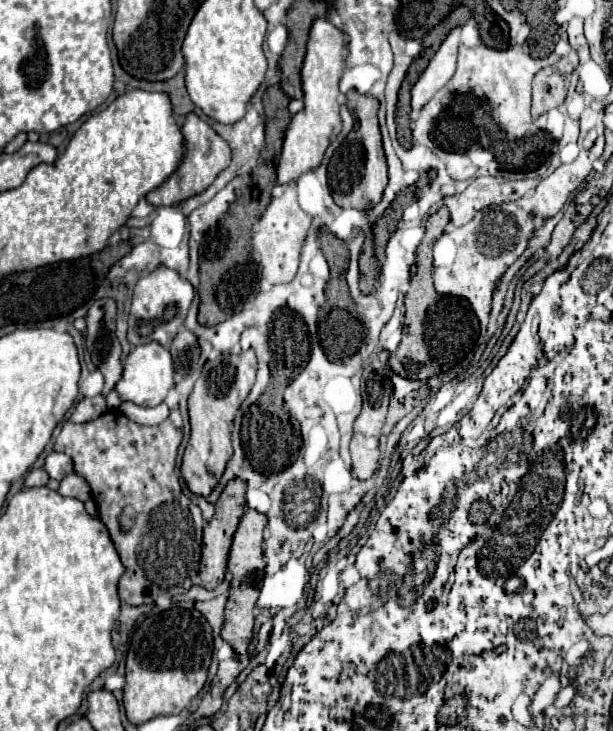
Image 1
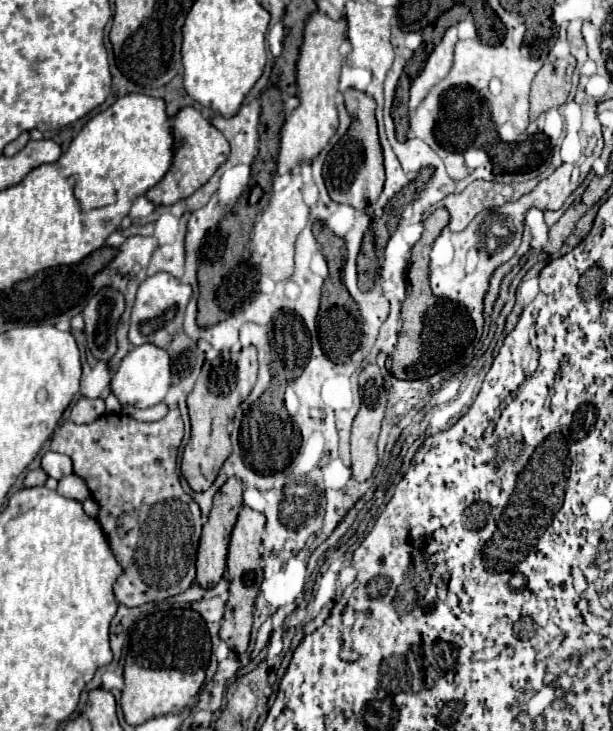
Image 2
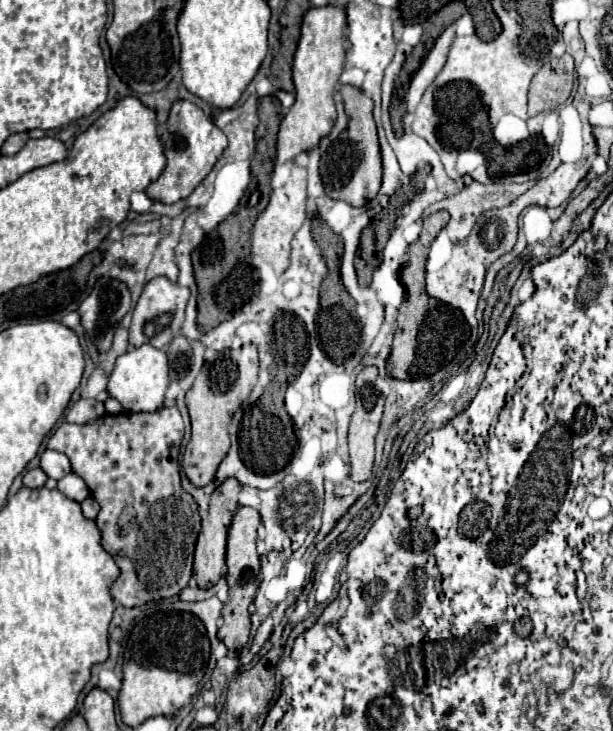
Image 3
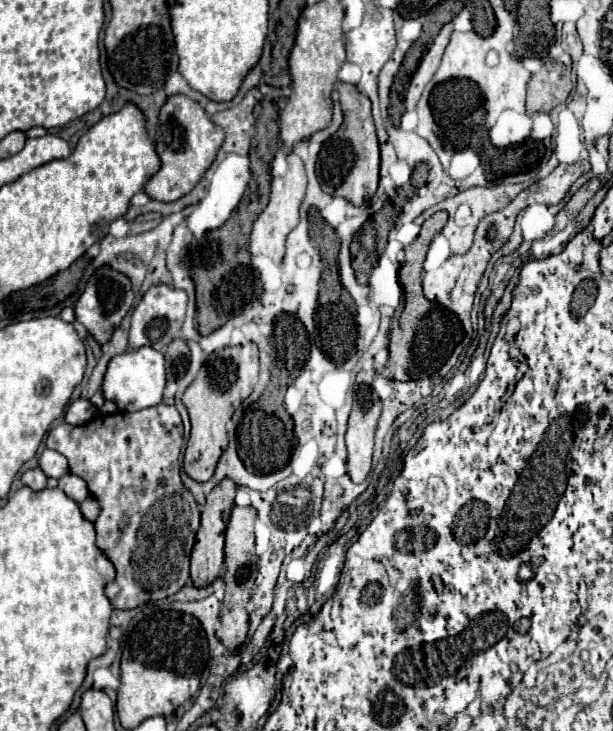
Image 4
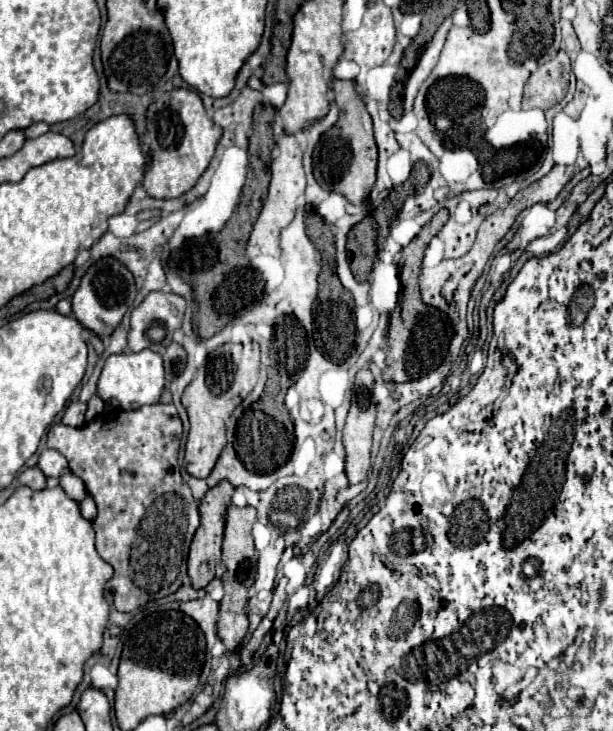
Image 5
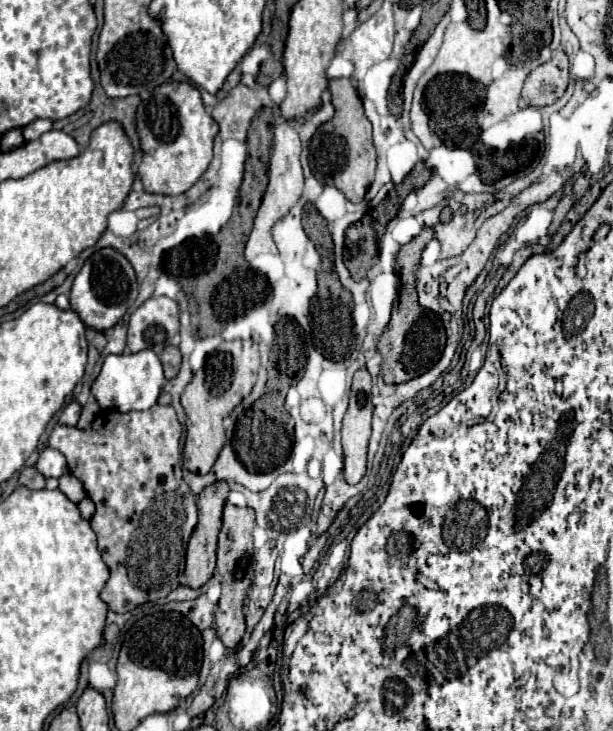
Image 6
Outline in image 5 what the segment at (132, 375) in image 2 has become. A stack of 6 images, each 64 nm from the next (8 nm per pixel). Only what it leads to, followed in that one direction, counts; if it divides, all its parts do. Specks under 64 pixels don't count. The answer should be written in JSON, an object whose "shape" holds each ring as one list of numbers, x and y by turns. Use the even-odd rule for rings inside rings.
{"shape":[[152,350,130,352,130,354,114,354,106,358,98,380,98,396,114,410,138,410,146,404,156,404,164,390,164,366,162,356]]}

